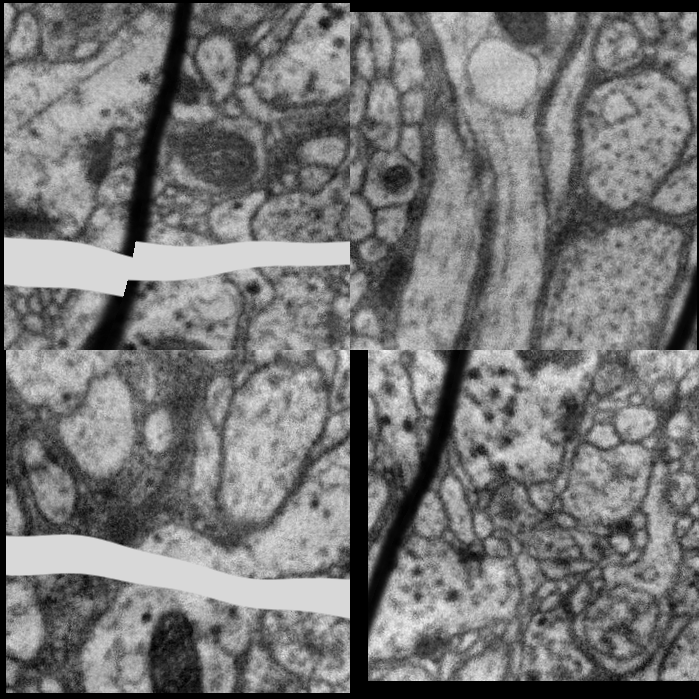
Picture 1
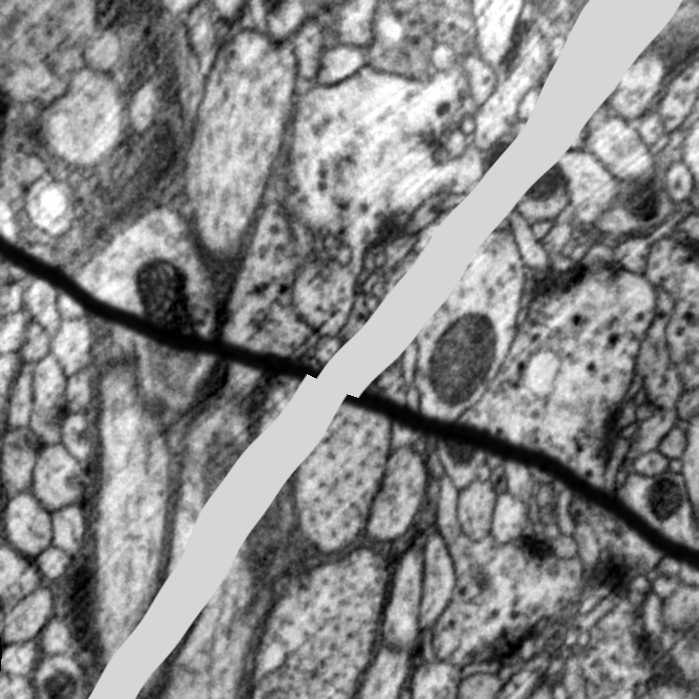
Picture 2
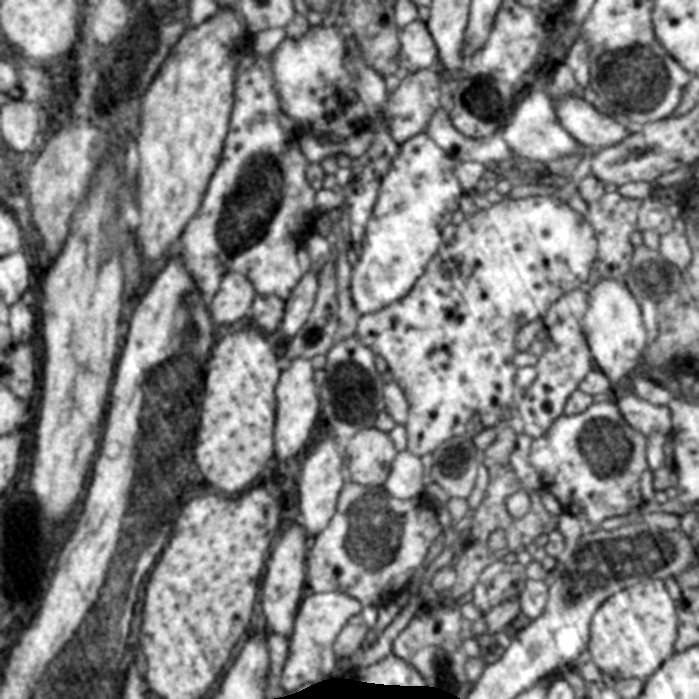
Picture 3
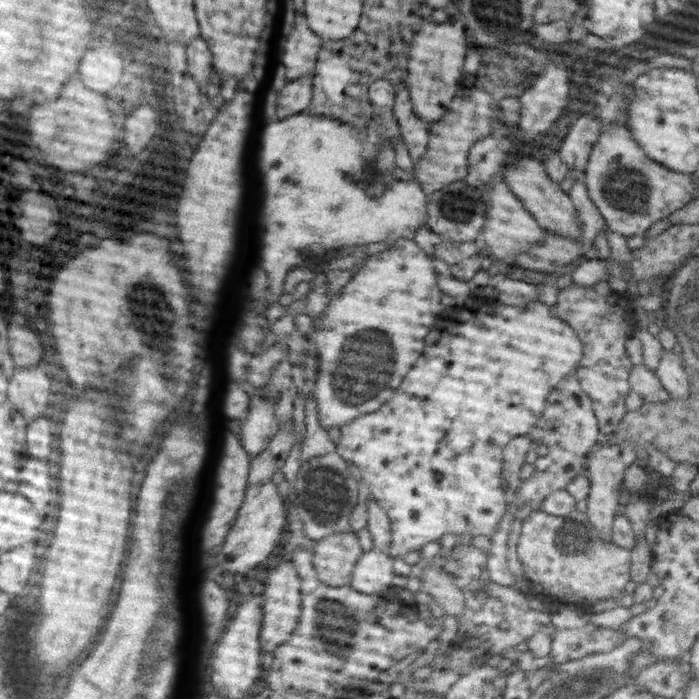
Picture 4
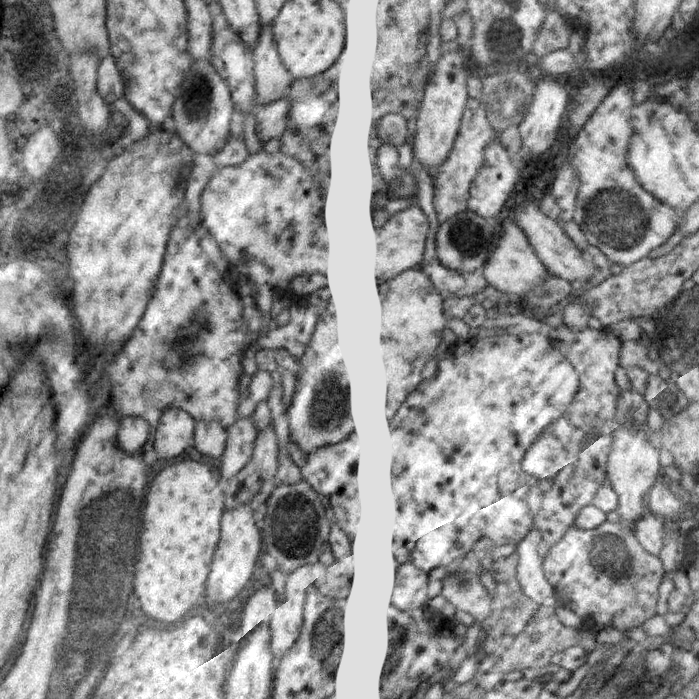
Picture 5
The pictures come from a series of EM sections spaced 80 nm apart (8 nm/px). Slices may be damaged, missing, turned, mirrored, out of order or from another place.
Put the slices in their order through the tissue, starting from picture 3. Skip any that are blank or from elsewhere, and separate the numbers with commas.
3, 5, 4, 2, 1

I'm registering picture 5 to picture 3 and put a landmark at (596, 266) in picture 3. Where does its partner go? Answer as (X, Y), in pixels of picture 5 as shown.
(579, 403)

